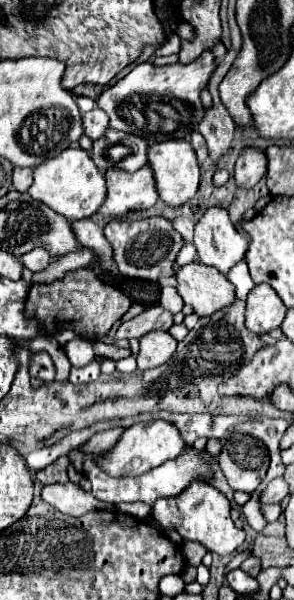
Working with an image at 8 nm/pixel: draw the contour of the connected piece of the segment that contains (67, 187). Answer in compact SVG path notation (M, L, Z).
M76 147L66 149L52 161L44 161L44 165L38 165L34 169L34 183L28 193L30 197L48 205L52 211L64 215L68 221L78 221L92 217L102 207L102 203L106 201L106 179L102 171L94 165L88 151Z

